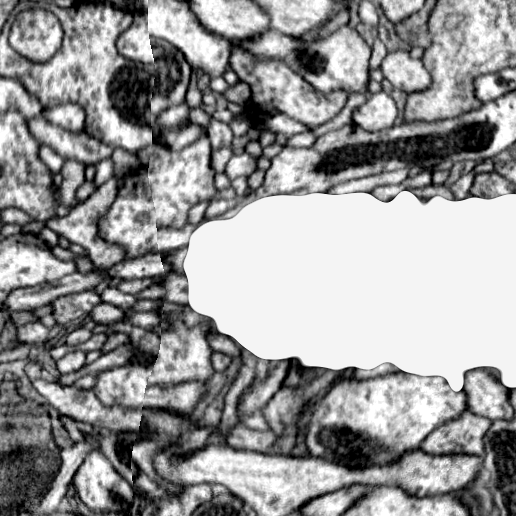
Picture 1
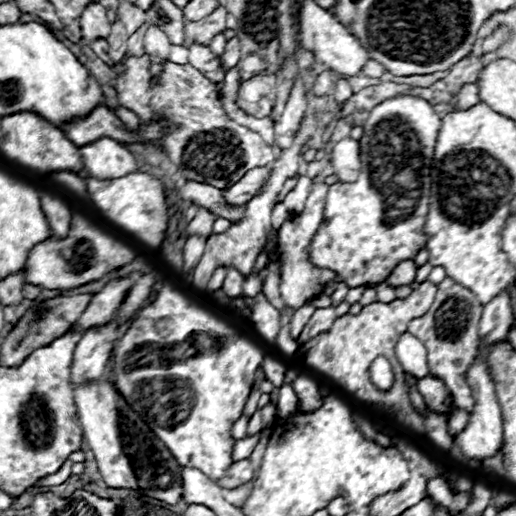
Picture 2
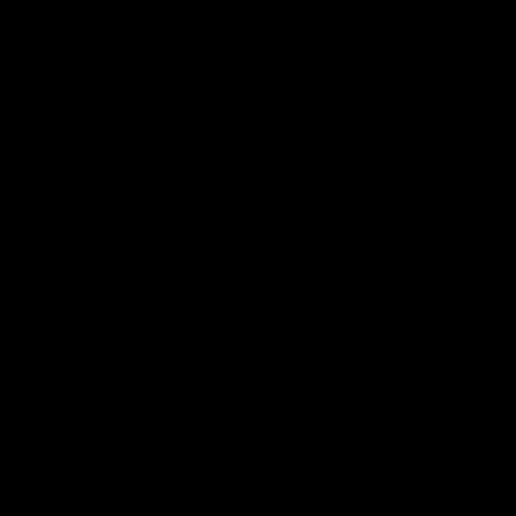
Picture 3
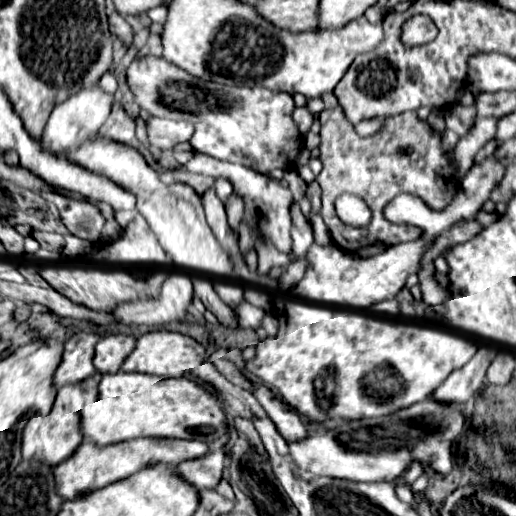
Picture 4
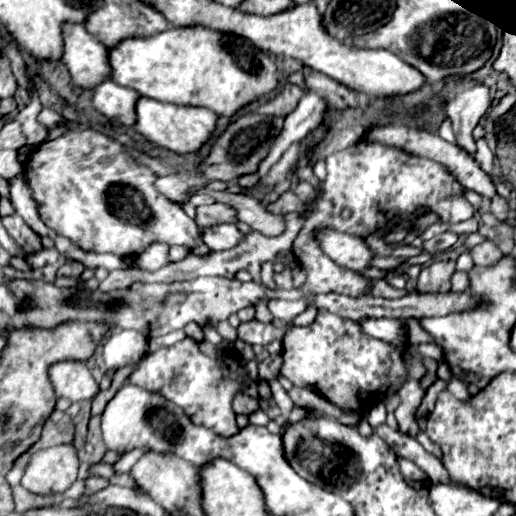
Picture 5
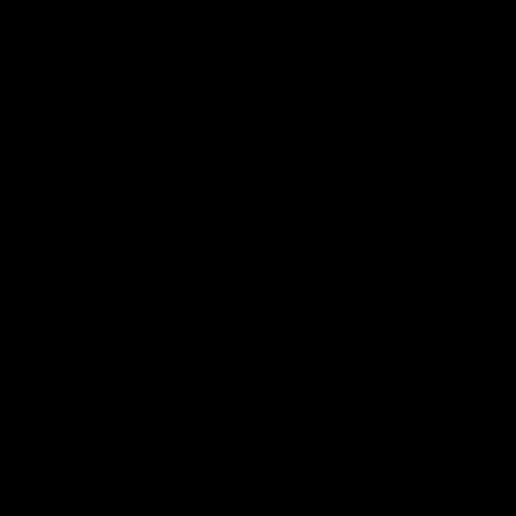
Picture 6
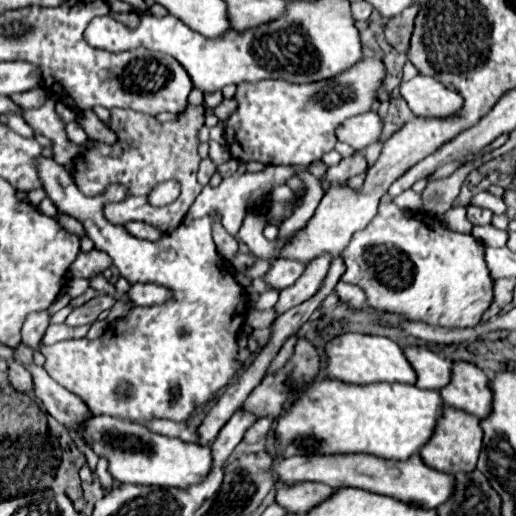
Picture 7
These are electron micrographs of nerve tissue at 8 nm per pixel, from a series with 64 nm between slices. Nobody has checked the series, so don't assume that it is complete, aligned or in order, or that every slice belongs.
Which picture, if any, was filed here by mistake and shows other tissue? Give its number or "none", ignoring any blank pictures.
none

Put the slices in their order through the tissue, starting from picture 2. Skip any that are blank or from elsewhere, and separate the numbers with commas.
2, 4, 7, 5, 1

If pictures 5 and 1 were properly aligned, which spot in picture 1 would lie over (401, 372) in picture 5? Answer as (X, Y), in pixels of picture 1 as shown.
(87, 220)

